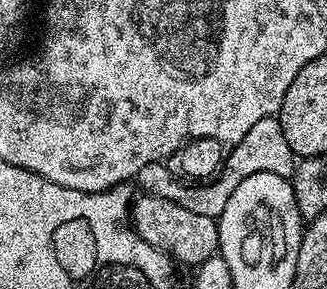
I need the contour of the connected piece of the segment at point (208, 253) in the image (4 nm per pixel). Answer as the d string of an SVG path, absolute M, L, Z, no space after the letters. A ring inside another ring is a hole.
M142 195L132 205L132 228L138 232L144 243L152 243L160 251L164 251L175 262L191 267L203 265L208 258L219 252L218 223L208 215L196 215L196 211L188 211L188 207L180 207L180 203L172 203L172 199L160 199Z

